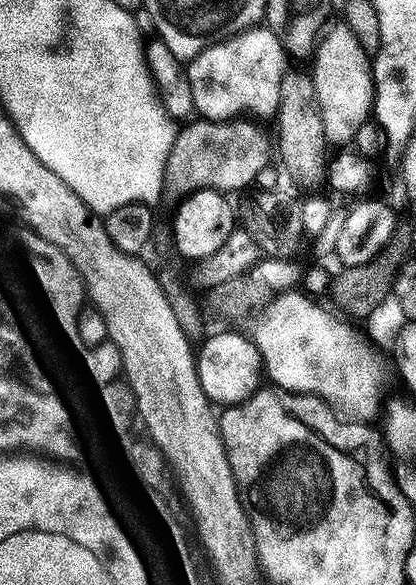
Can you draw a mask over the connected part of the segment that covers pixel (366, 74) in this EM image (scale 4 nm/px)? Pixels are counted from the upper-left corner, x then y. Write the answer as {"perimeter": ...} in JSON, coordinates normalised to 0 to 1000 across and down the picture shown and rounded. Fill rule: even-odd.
{"perimeter":[[[798,36],[779,50],[755,87],[757,108],[743,113],[752,150],[760,152],[762,178],[769,181],[772,209],[788,244],[825,253],[851,244],[858,219],[885,207],[901,171],[901,145],[892,128],[894,101],[868,82],[849,48],[832,36]]]}

